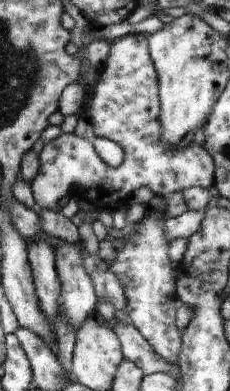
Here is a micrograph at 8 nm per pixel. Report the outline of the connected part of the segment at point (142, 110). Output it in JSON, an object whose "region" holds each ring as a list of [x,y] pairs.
{"region":[[[126,35],[112,42],[109,55],[98,71],[98,80],[87,98],[88,121],[96,136],[115,141],[123,148],[125,153],[123,163],[118,167],[108,165],[105,159],[101,158],[101,151],[97,151],[97,147],[94,147],[89,139],[62,132],[55,139],[45,143],[38,155],[39,169],[35,179],[30,183],[36,203],[45,209],[57,211],[59,200],[67,193],[75,193],[73,181],[81,182],[86,188],[97,187],[104,195],[106,205],[111,207],[118,205],[120,200],[135,195],[135,192],[141,190],[142,187],[149,187],[155,196],[167,199],[173,192],[181,192],[191,186],[209,188],[214,185],[214,161],[203,146],[193,141],[181,151],[165,151],[161,139],[159,80],[148,50],[148,36]]]}

